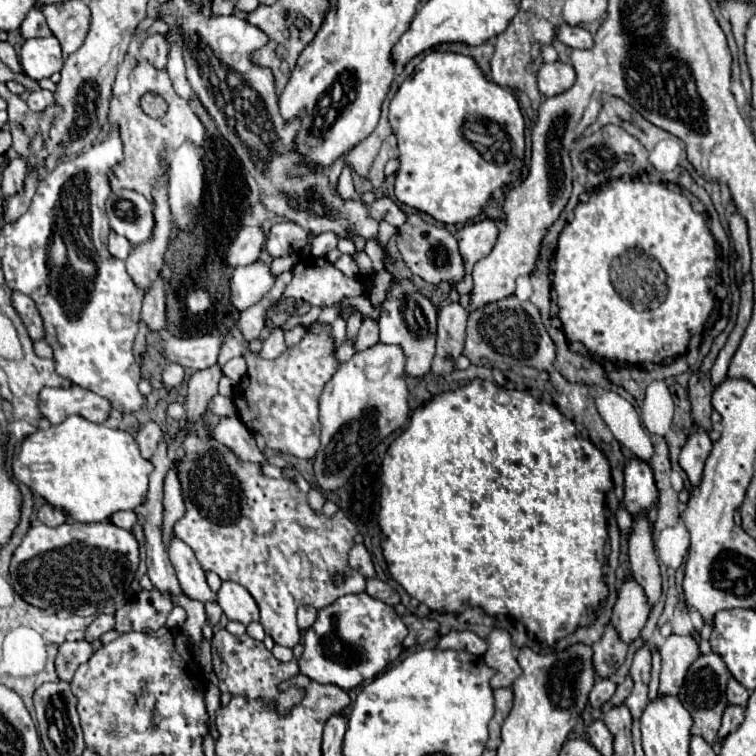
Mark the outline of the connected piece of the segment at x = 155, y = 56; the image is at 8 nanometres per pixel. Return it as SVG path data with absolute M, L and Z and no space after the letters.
M155 34L141 44L139 56L145 58L149 64L153 64L157 70L165 70L167 56L169 56L169 46L167 46L167 42L161 34Z

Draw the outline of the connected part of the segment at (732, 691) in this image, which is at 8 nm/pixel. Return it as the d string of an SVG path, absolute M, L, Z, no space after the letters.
M729 676L729 680L727 680L727 698L729 698L729 704L743 706L749 700L749 692L733 676Z

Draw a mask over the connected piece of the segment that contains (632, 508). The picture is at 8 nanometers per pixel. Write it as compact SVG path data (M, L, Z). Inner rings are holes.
M631 458L625 464L625 498L623 504L631 514L649 512L651 504L657 502L657 486L649 462Z

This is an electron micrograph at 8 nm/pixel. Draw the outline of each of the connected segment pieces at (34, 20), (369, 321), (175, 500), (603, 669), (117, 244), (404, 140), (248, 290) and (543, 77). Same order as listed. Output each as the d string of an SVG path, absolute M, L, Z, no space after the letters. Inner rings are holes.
M33 8L27 18L21 24L21 34L23 38L37 38L37 36L53 36L53 32L49 30L43 14L39 8Z
M363 318L361 330L357 334L357 352L365 350L367 346L373 346L379 340L379 328L373 318Z
M175 468L169 470L165 478L165 520L163 520L163 538L169 544L173 534L173 524L183 516L183 496L179 490L179 478L175 478Z
M609 622L605 626L603 636L593 644L593 650L595 650L593 662L597 676L609 676L625 662L627 644L619 638L615 626Z
M115 232L109 234L109 252L111 252L115 258L125 260L125 258L129 256L131 248L133 248L133 246L131 246L131 242L129 242L127 238L123 238L123 236L115 234Z
M451 50L429 52L395 92L389 122L399 142L397 200L443 224L463 224L475 218L493 190L521 176L525 120L517 98L489 82L471 56Z
M257 260L247 266L237 266L231 276L231 302L243 312L257 300L261 300L273 288L275 276L269 270L269 264Z
M563 62L543 64L537 72L537 86L545 98L569 90L573 82L575 82L575 70L571 70L571 64L563 64Z

